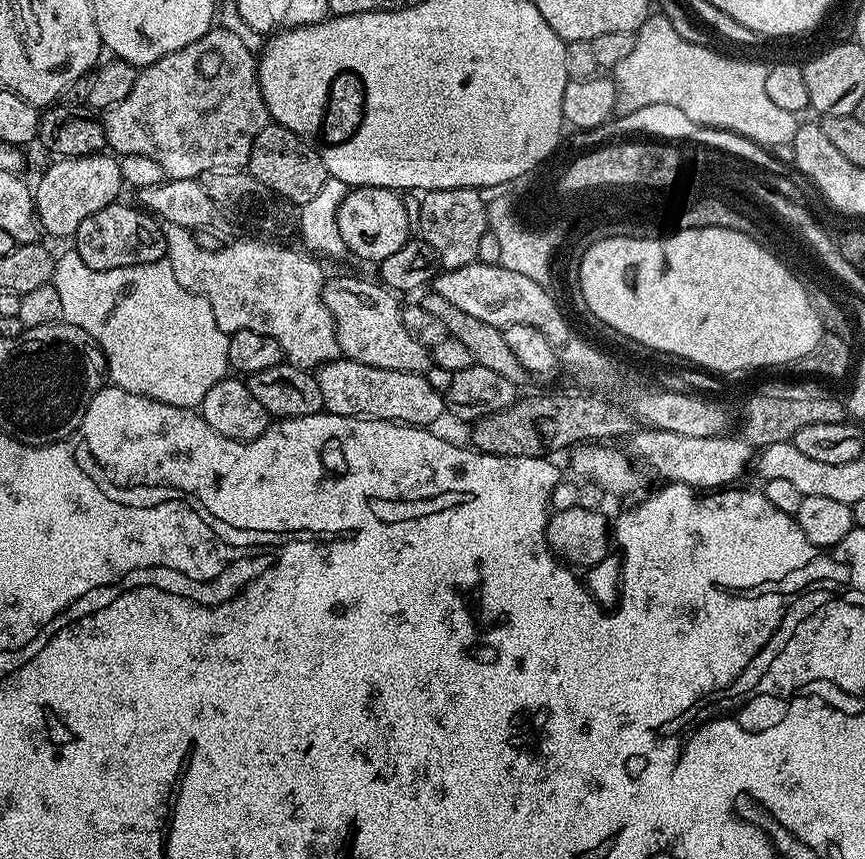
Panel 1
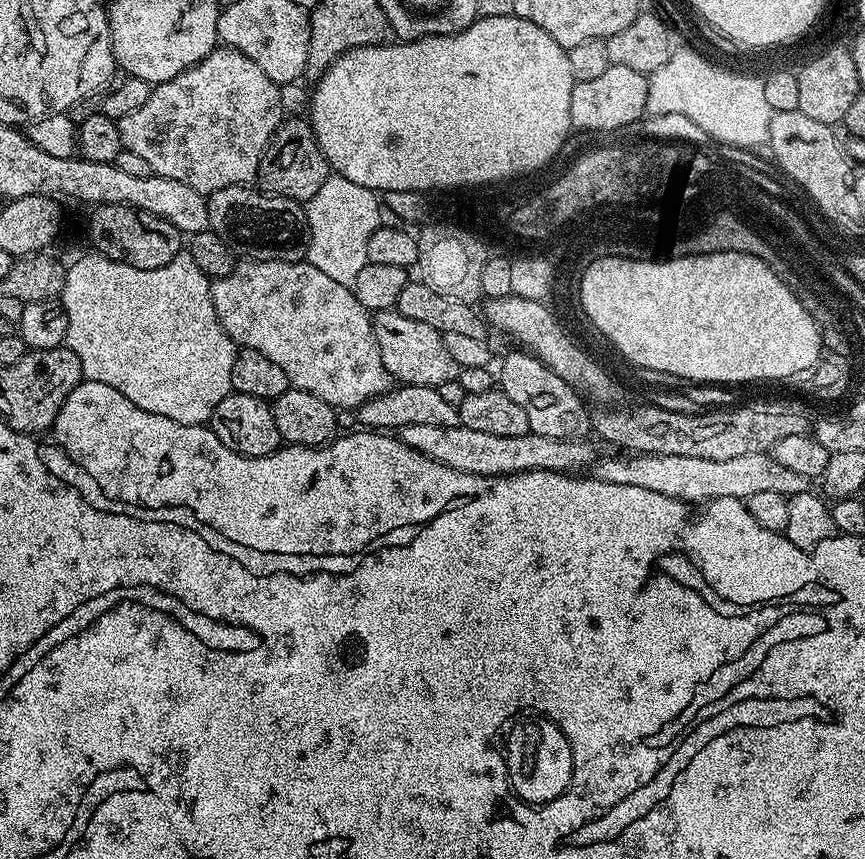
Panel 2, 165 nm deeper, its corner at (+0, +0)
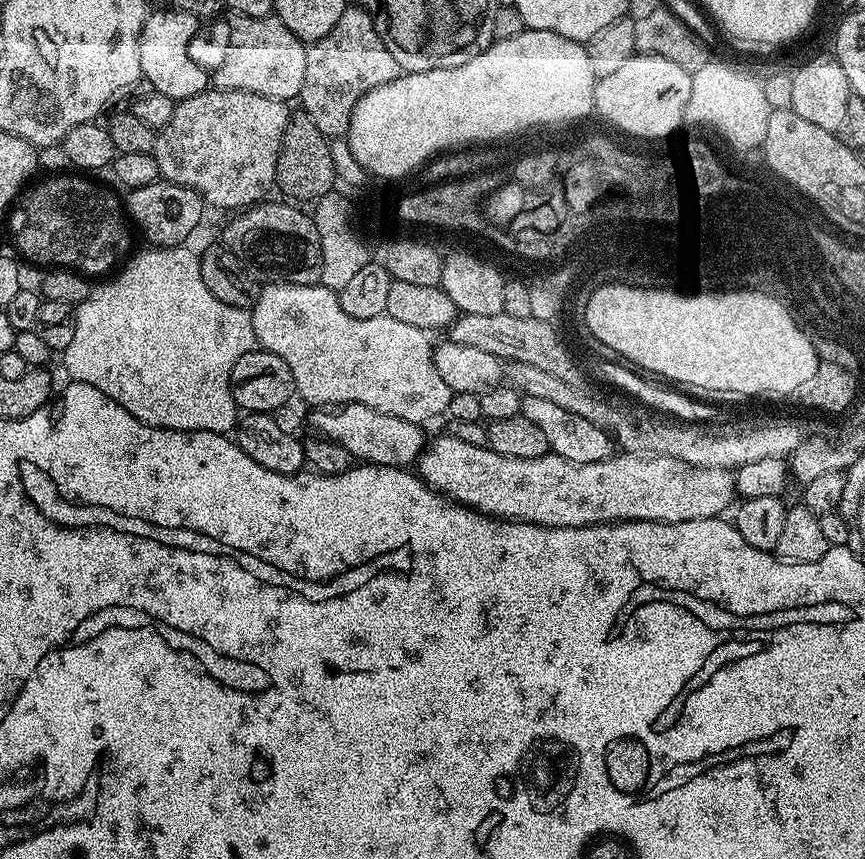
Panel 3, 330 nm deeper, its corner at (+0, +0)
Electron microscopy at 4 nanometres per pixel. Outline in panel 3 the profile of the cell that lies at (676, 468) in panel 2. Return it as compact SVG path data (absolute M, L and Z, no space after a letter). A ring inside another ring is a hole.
M451 434L440 436L425 447L418 461L418 475L425 484L449 500L484 516L494 516L497 520L521 520L524 524L547 528L585 528L591 524L618 524L621 520L673 524L711 516L720 518L737 499L736 477L727 468L690 466L678 458L642 456L626 451L602 458L602 462L570 462L555 454L510 458L487 446L470 446L470 442L462 442L462 438Z

